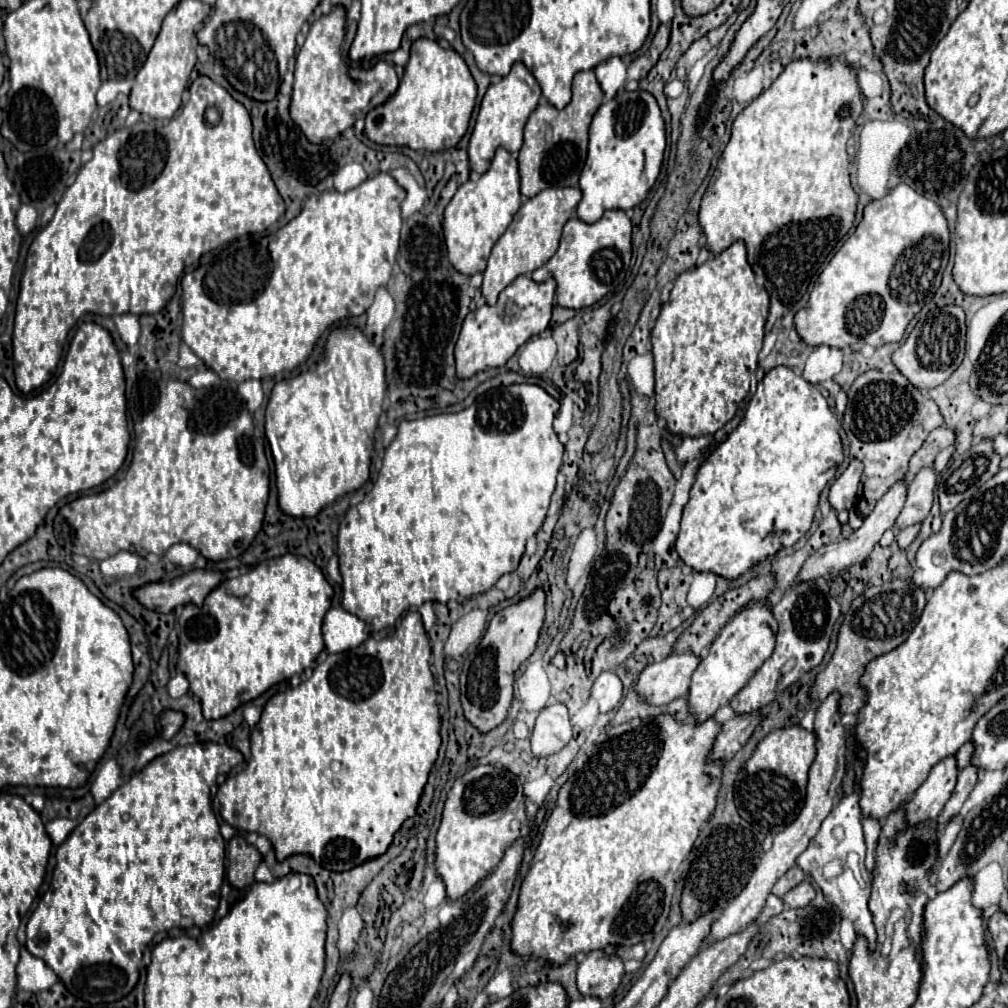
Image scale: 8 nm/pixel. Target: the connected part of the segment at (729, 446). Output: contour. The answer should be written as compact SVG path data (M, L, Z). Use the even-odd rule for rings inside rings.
M774 367L774 369L770 369L766 373L766 377L762 379L762 385L757 387L755 394L751 396L746 415L740 421L740 425L706 457L706 461L702 463L702 467L696 473L696 481L694 481L694 485L690 489L690 501L684 507L682 525L680 525L680 533L678 533L678 539L676 539L676 551L678 551L680 559L688 567L692 567L694 571L712 571L712 573L716 573L720 577L736 579L736 577L744 575L750 567L754 567L758 561L762 561L766 557L772 557L776 551L780 551L784 547L794 545L810 529L810 523L812 523L816 507L818 507L818 497L820 497L822 489L836 477L836 471L838 471L840 463L844 461L842 443L840 443L840 435L838 435L840 427L841 424L834 417L834 413L830 411L826 399L822 397L822 393L820 393L820 389L816 385L812 385L806 379L802 379L800 375L796 375L790 367Z

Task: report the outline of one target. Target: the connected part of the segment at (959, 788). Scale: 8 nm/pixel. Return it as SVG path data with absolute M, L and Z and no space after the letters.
M968 765L966 769L962 769L962 771L960 771L960 775L958 775L958 785L956 785L956 789L954 789L954 793L952 793L950 801L946 803L946 807L944 807L944 811L942 811L940 819L938 819L938 825L942 825L942 823L950 821L950 817L952 817L952 815L956 815L956 813L960 811L962 803L968 799L970 791L974 789L976 779L978 779L978 767Z

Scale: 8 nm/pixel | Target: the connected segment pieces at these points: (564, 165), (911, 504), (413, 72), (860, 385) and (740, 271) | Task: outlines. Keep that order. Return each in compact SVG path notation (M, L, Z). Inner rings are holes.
M580 71L574 77L572 101L566 109L558 111L550 105L538 107L526 127L524 127L524 145L518 155L522 195L532 197L548 187L578 187L578 179L588 155L588 129L592 117L604 103L604 93L596 81L594 71Z
M932 465L924 467L924 471L918 471L916 479L908 487L908 497L906 497L904 509L896 521L898 527L908 527L912 523L922 521L928 515L928 511L932 507L932 499L934 499L936 479L938 479L938 473Z
M418 39L412 43L410 61L398 91L366 115L364 133L378 145L442 153L458 145L466 135L476 97L476 83L458 53L454 49L442 49L436 41Z
M866 371L852 383L842 427L850 441L850 457L864 463L864 473L856 493L860 499L856 508L863 516L871 513L892 483L904 477L910 457L922 447L930 431L940 425L944 425L944 419L938 405L930 397L922 395L900 371Z
M736 241L720 255L706 263L684 271L670 291L670 299L662 305L660 317L652 329L652 355L656 367L656 413L668 421L668 429L676 435L700 437L714 435L736 417L738 405L750 389L750 379L758 368L758 353L764 339L764 323L768 317L768 293L756 285L754 271L748 265L744 241Z

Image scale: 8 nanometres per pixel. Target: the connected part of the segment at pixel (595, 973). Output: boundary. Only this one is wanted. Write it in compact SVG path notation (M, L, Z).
M590 951L578 965L578 991L582 995L606 999L620 985L624 975L624 963L618 955L604 951Z

